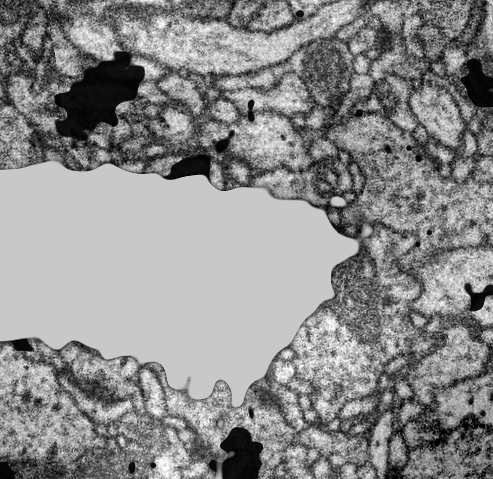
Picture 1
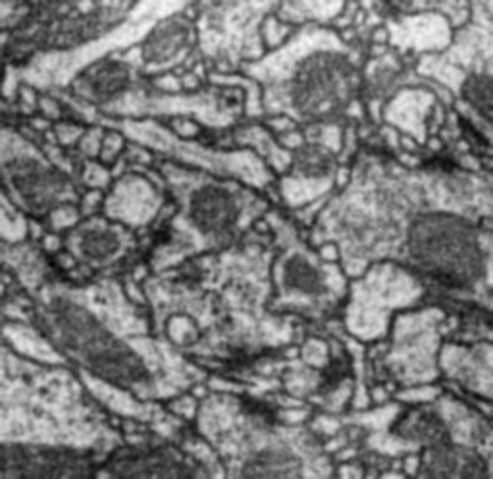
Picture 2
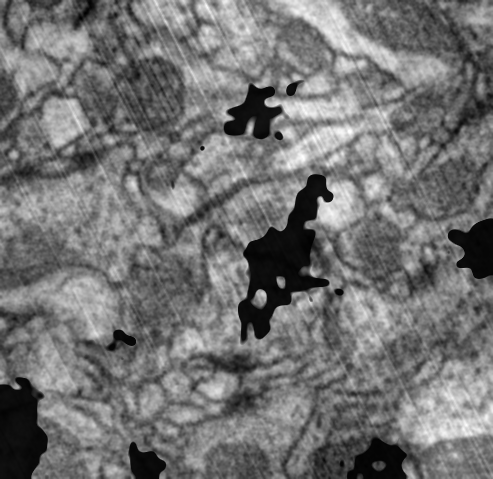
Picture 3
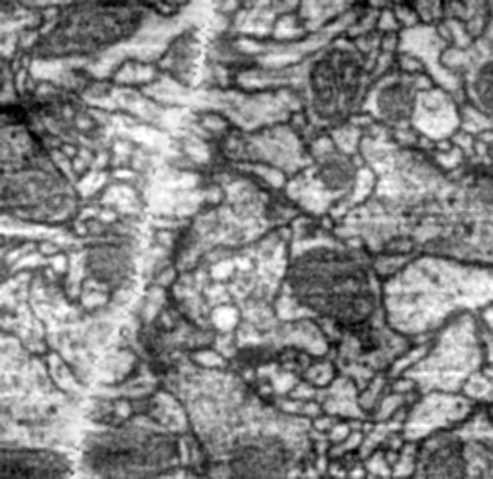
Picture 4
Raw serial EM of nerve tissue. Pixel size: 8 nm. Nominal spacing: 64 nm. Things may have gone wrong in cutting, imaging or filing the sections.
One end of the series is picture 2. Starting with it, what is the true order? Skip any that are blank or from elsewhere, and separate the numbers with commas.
2, 3, 4, 1

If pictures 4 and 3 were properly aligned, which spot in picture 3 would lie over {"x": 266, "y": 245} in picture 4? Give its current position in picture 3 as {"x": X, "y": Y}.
{"x": 228, "y": 252}

